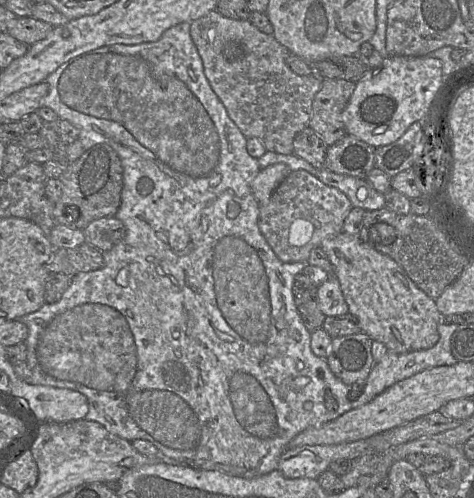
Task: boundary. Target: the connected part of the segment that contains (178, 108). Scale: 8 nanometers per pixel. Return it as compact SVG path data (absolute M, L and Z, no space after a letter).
M190 22L177 24L166 30L155 42L106 45L82 53L60 65L46 78L49 91L42 99L41 106L49 107L60 119L69 121L79 129L78 139L84 150L95 144L106 143L118 154L123 166L123 189L115 216L123 222L126 235L112 249L102 252L102 268L72 276L70 286L58 302L45 303L39 310L18 320L28 327L28 337L24 341L27 346L26 362L32 370L34 384L67 388L85 395L88 413L84 419L98 422L110 433L130 442L136 439L148 440L156 446L160 456L182 463L179 465L251 479L277 470L287 445L300 432L335 420L347 411L369 403L390 386L425 369L457 363L450 348L450 339L457 324L440 322L439 340L430 349L407 353L387 349L382 359L374 362L361 396L354 401L348 399L348 385L332 373L325 359L312 352L311 333L305 327L294 302L292 287L295 276L302 273L308 263L286 263L277 257L259 229L259 204L251 190L251 183L259 171L269 165L284 163L291 171L305 170L314 176L317 175L317 168L294 153L285 155L266 150L259 159L248 154L247 138L231 120L204 74L202 59L190 35L190 26Z

